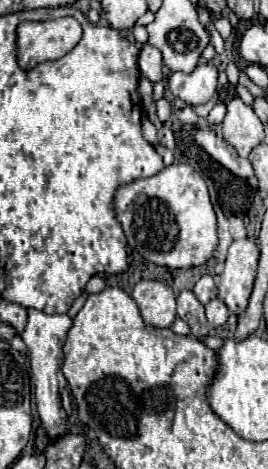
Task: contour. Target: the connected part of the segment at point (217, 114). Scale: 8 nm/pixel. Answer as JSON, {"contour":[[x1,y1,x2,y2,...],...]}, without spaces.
{"contour":[[218,102,212,110,210,110,210,114,208,114,208,124,210,126,214,126,214,124,220,124,222,120,224,120,224,116,226,116,226,104,224,102]]}

